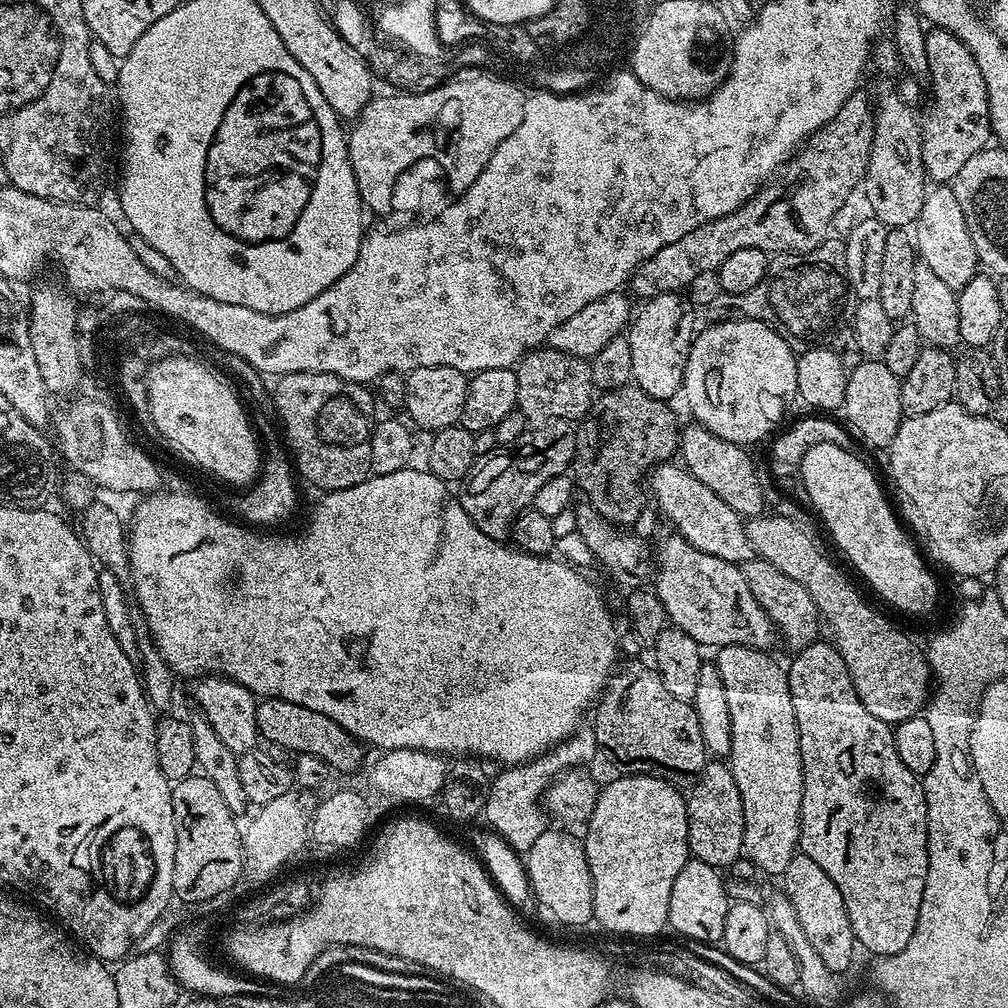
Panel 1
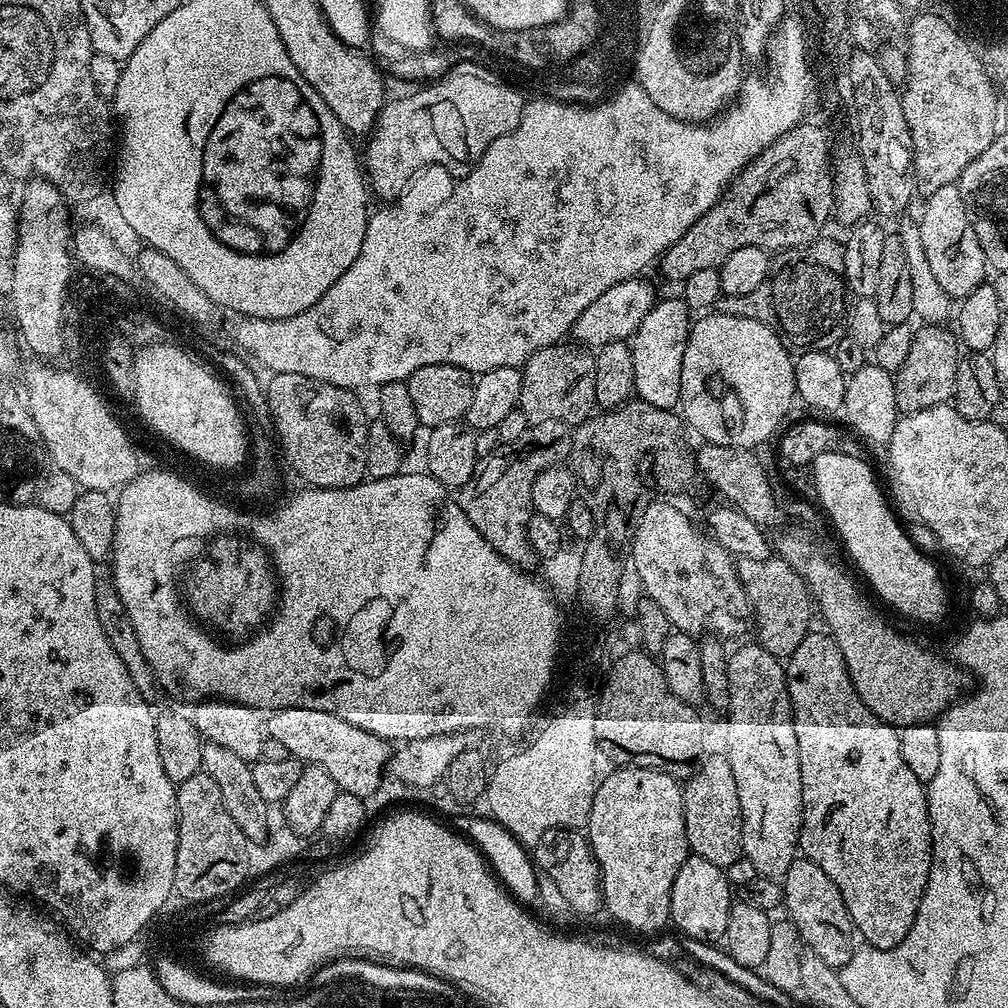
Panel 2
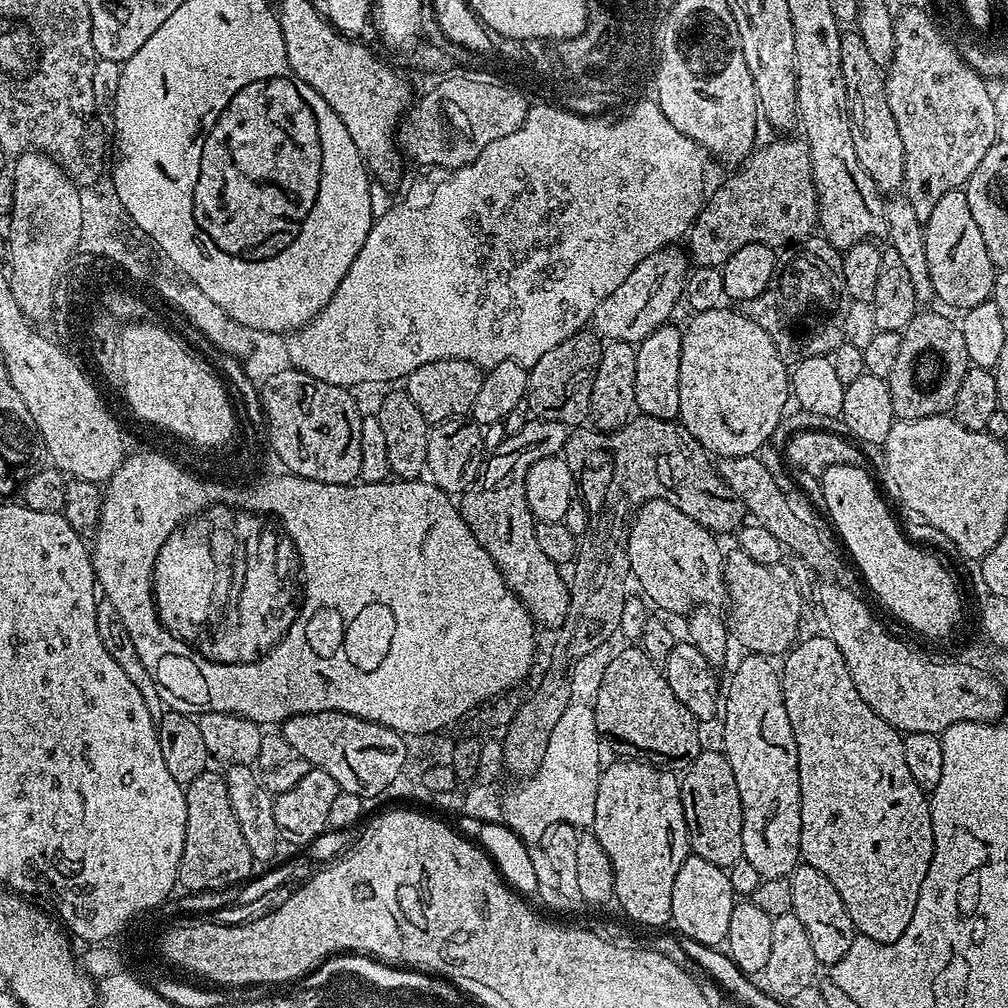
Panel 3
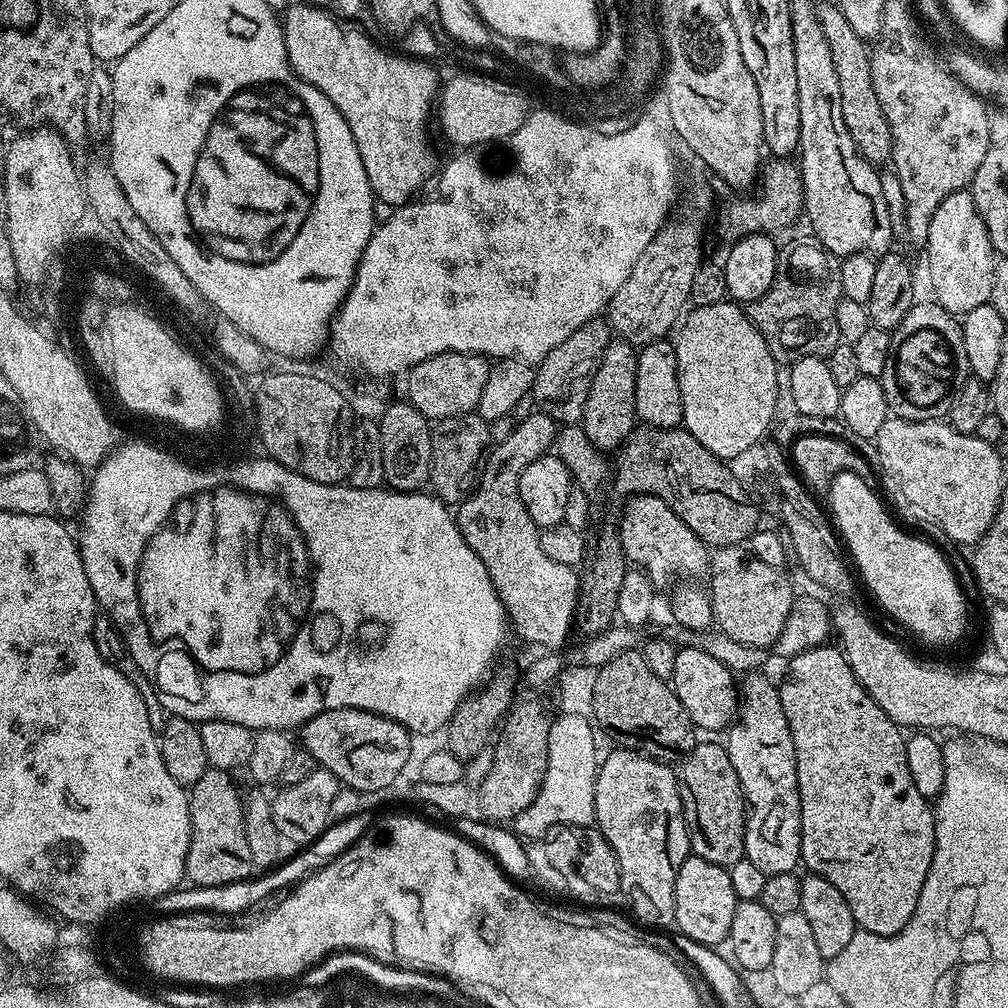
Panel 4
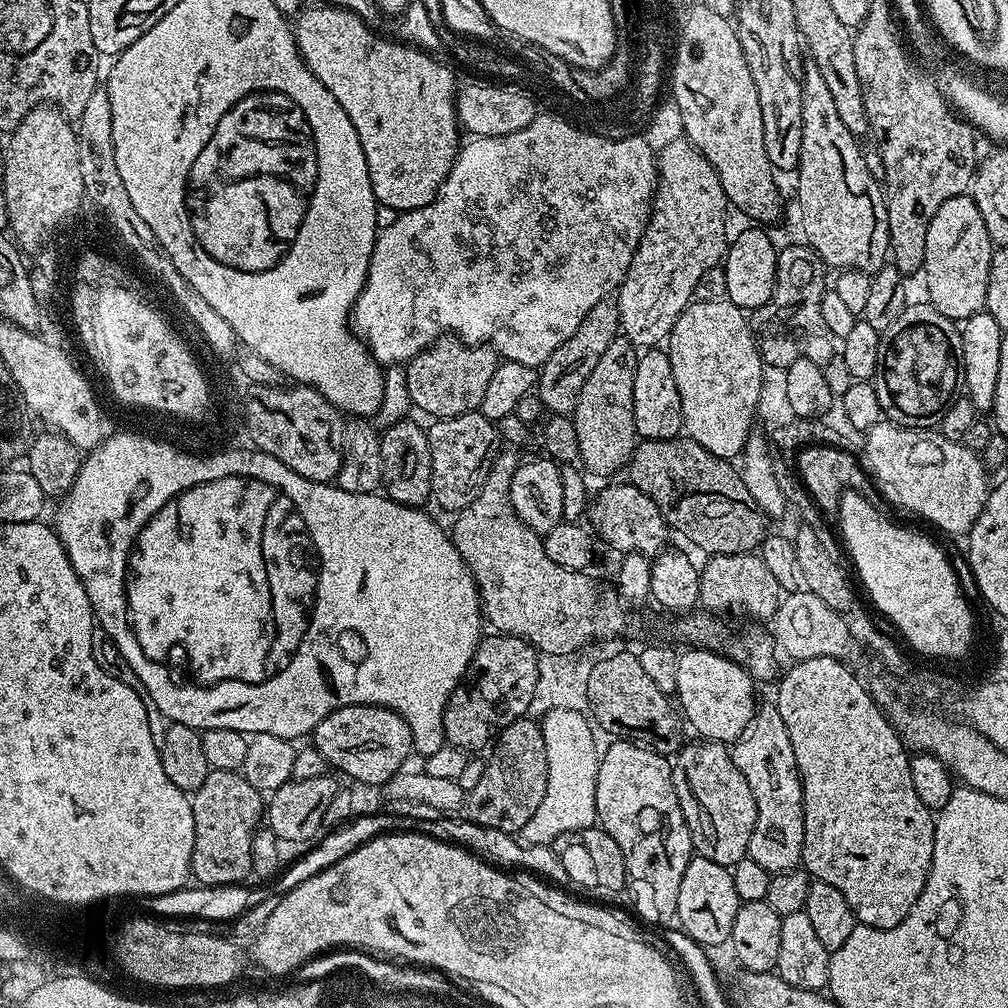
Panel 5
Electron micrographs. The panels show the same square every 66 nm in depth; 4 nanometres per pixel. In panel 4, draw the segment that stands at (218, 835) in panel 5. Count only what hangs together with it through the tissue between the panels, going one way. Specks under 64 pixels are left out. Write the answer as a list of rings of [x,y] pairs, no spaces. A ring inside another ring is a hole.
[[[209,768],[198,782],[190,785],[190,846],[186,854],[184,875],[189,885],[222,886],[226,882],[247,880],[253,875],[254,867],[247,846],[244,829],[244,802],[242,792],[236,789],[233,777],[221,768]]]

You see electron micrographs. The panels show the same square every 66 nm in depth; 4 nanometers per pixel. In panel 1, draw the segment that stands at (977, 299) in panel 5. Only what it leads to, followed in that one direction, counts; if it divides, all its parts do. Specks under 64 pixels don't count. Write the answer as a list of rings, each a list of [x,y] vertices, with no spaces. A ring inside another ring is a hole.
[[[937,183],[925,191],[922,210],[914,225],[914,243],[919,263],[934,270],[936,277],[946,282],[946,286],[959,290],[970,282],[970,278],[977,276],[974,238],[970,238],[970,230],[966,230],[962,205],[958,203],[958,198],[954,198],[954,190],[947,183]]]

